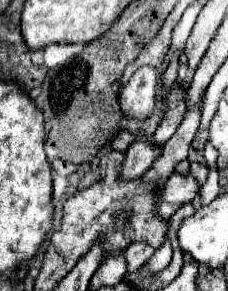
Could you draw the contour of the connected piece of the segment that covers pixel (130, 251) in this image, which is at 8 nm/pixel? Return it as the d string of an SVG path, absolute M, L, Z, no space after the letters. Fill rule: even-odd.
M135 241L127 247L127 271L137 271L141 265L145 265L151 255L155 253L155 249L149 247L149 243L145 241Z

